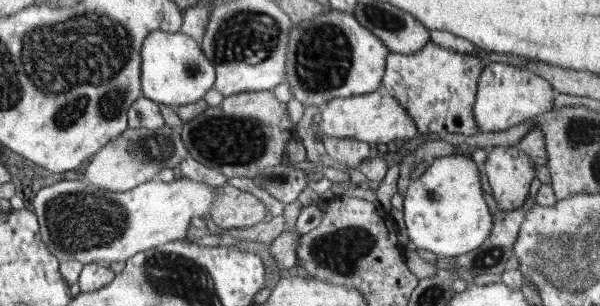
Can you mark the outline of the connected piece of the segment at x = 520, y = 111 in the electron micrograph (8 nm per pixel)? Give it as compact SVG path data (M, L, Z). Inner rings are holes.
M486 63L477 84L477 98L474 101L474 121L480 132L498 132L536 118L536 115L552 111L557 90L548 80L528 72L524 68L508 63Z

